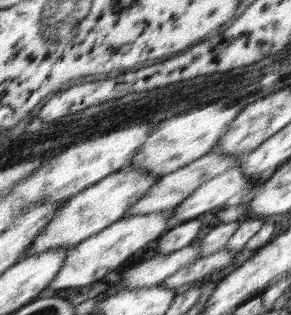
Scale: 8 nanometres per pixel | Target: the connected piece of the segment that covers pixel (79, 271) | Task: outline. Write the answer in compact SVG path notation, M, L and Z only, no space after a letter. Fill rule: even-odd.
M164 209L158 212L150 211L148 214L142 213L118 219L105 231L100 232L98 235L92 235L90 239L74 246L71 254L67 257L65 266L51 286L58 290L84 287L96 281L100 282L108 273L118 269L132 254L166 233L166 220L170 216L172 216L172 209Z

